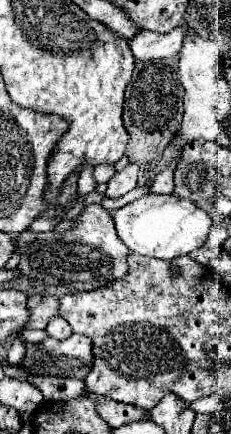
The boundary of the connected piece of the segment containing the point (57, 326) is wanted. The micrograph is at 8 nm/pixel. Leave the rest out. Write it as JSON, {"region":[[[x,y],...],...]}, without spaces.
{"region":[[[55,317],[53,321],[49,321],[49,325],[45,327],[45,331],[47,331],[47,335],[49,337],[53,337],[53,339],[67,339],[67,337],[71,337],[71,325],[63,319],[63,317]]]}

